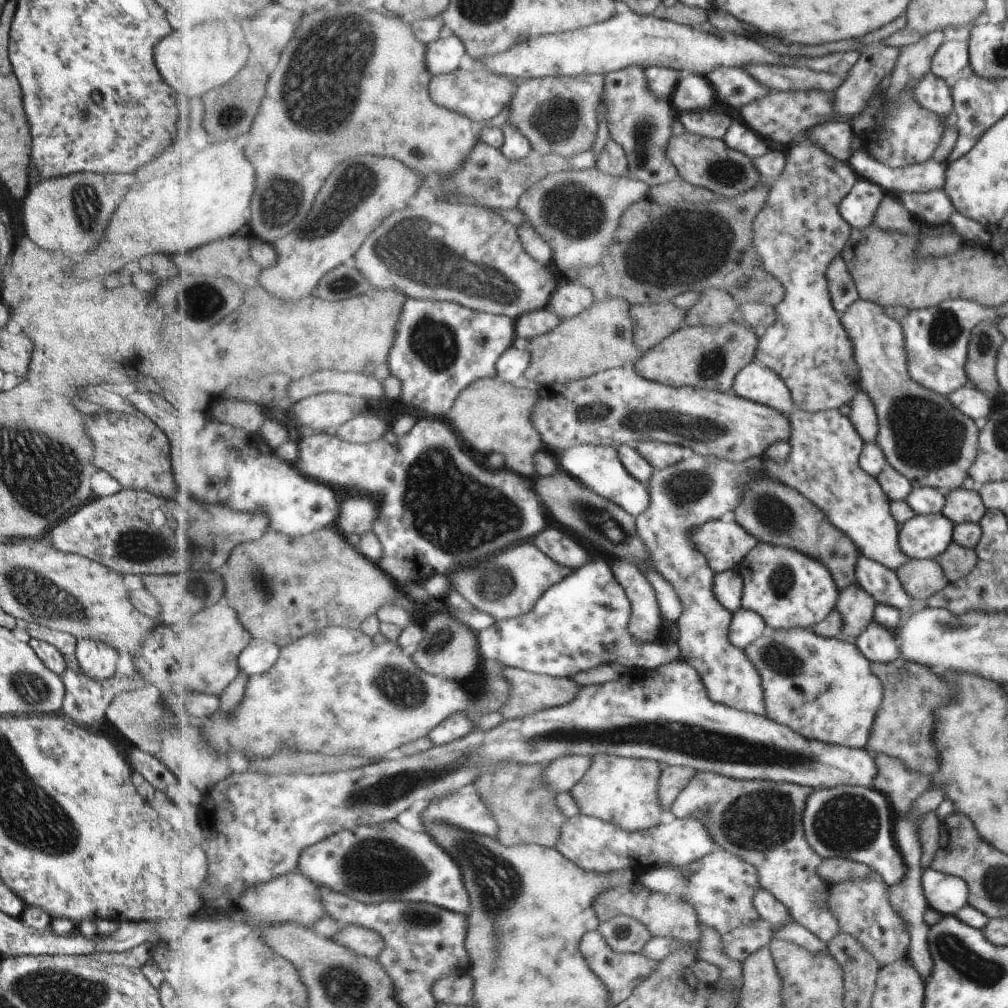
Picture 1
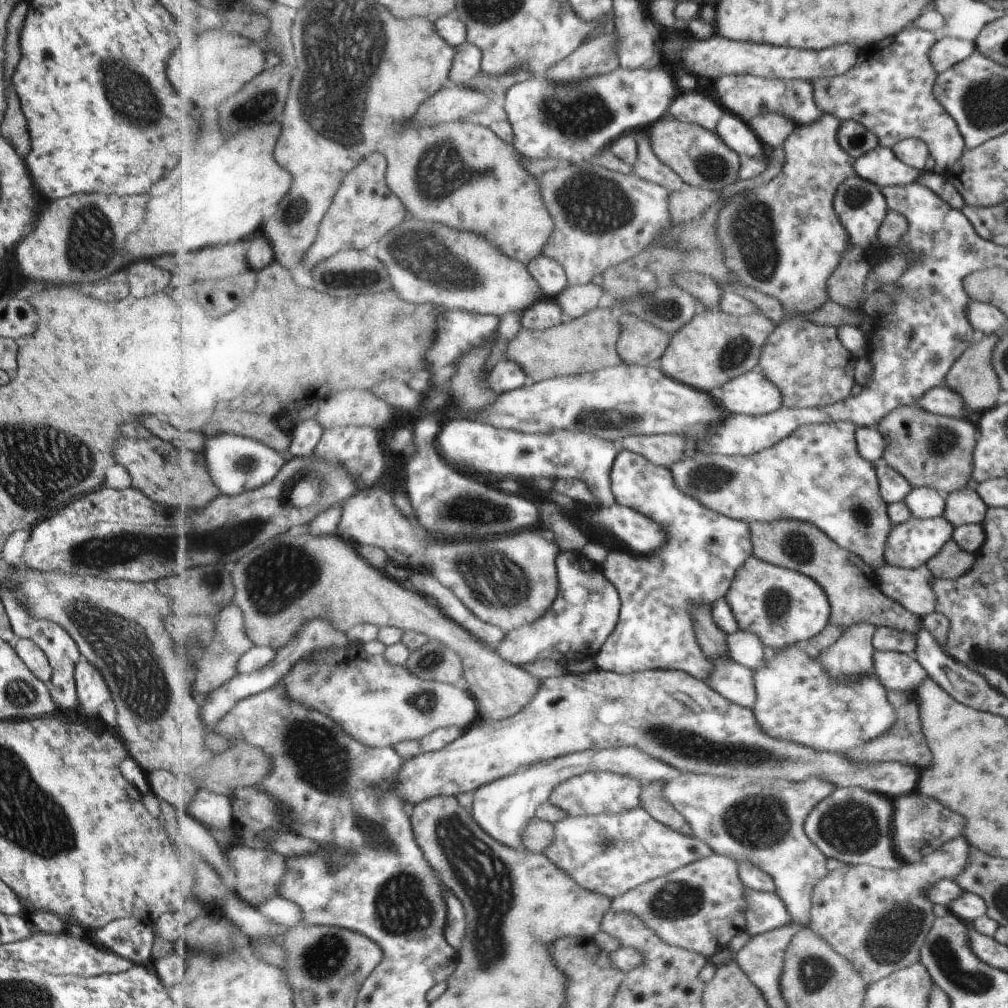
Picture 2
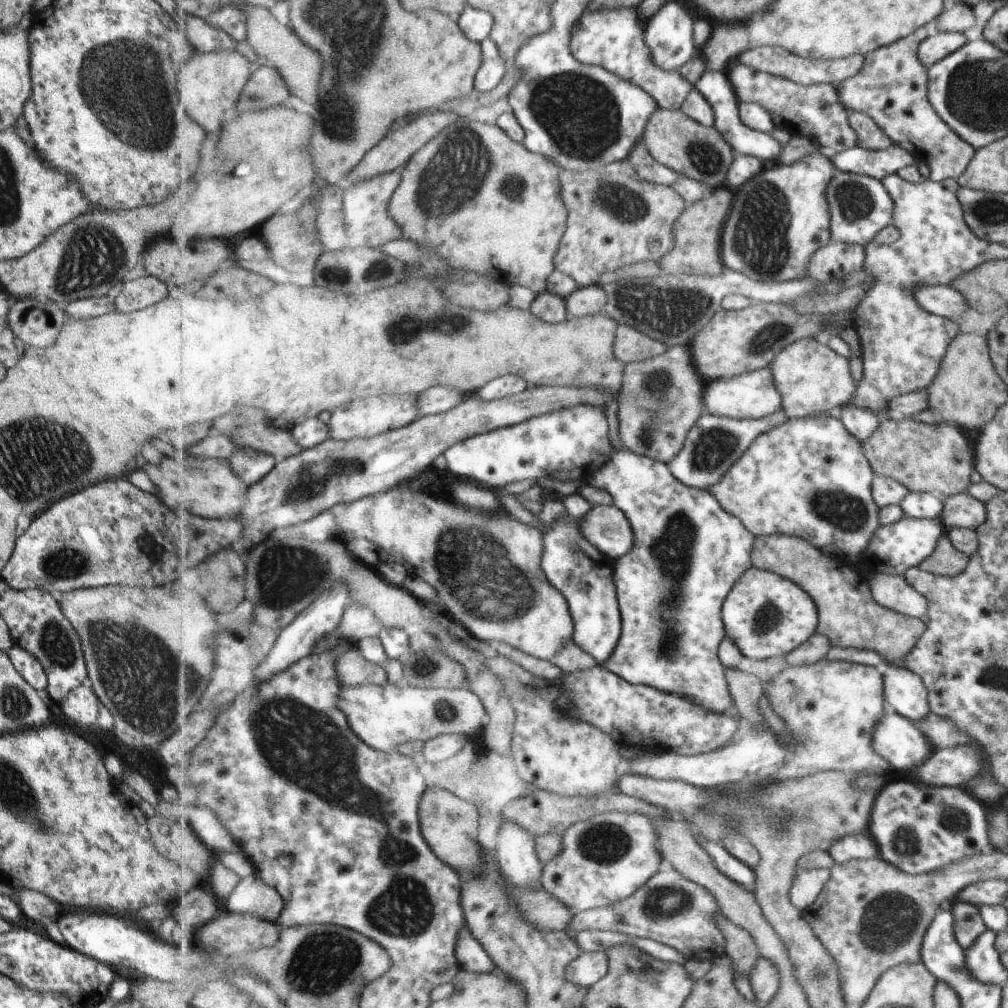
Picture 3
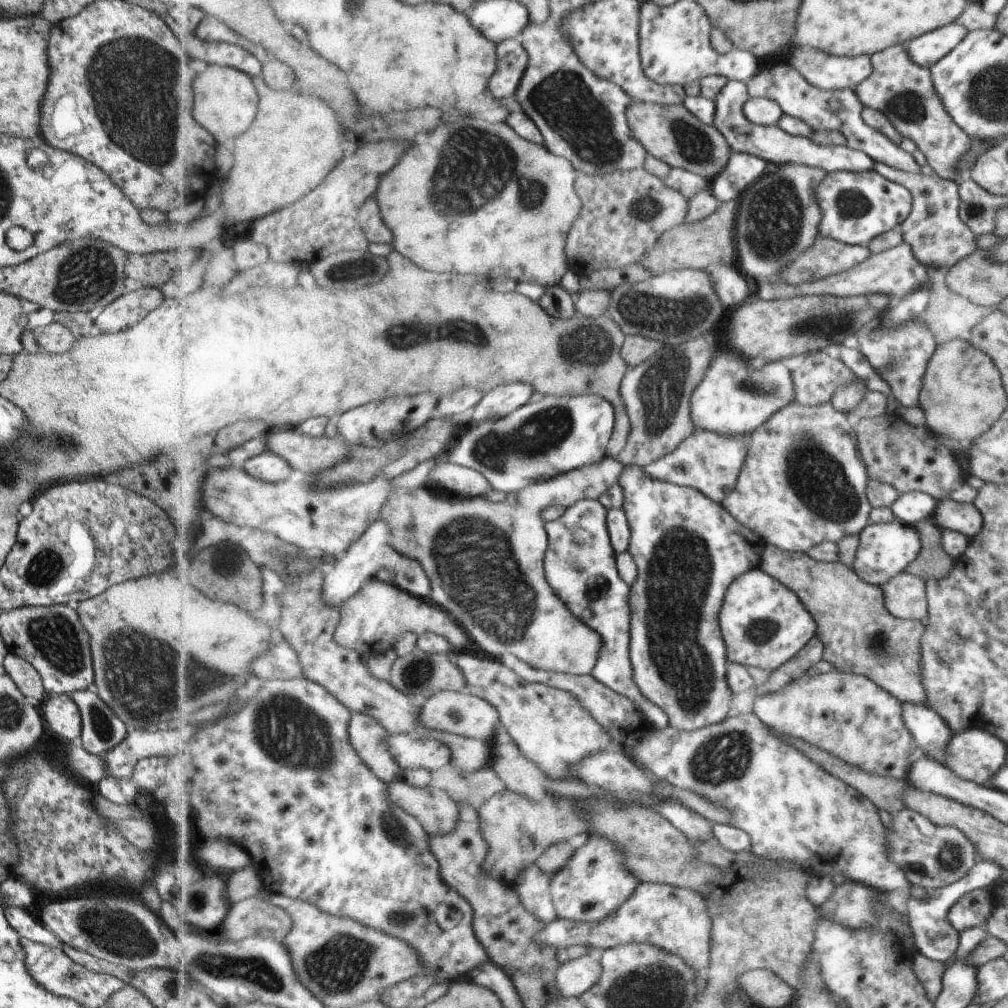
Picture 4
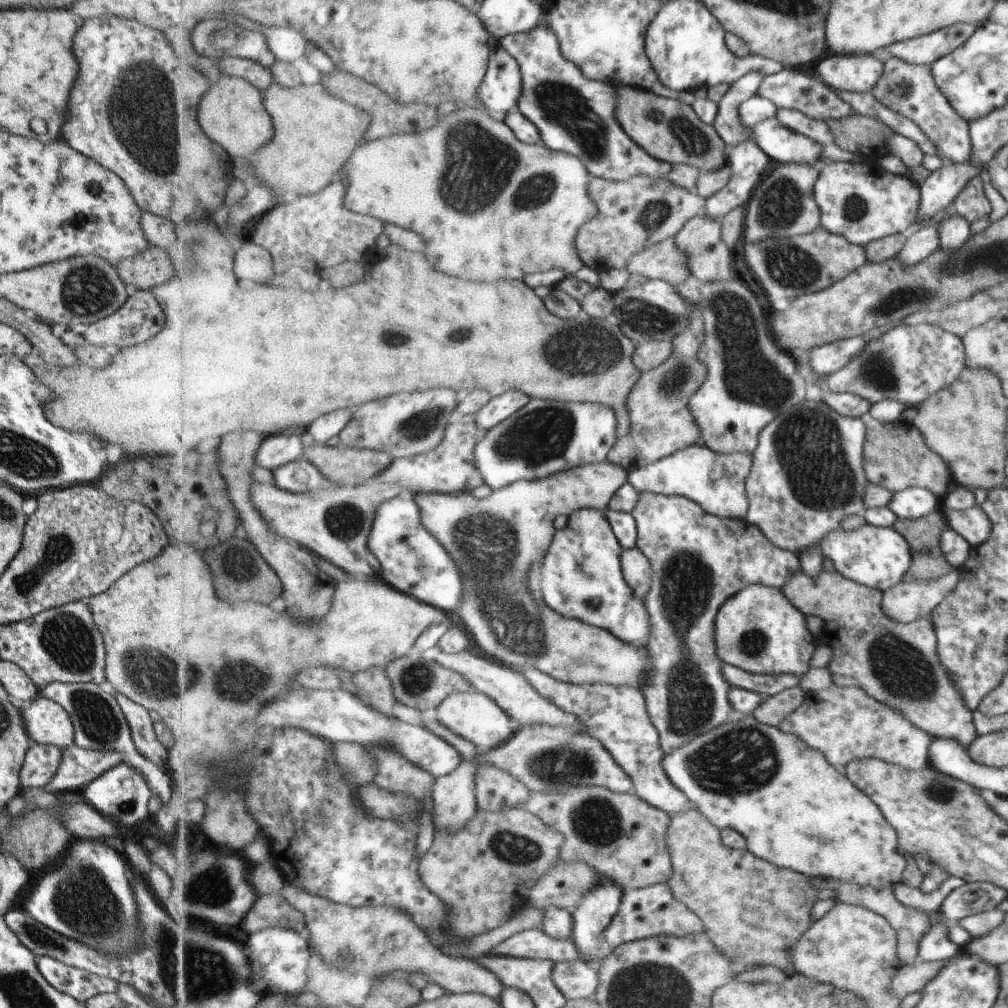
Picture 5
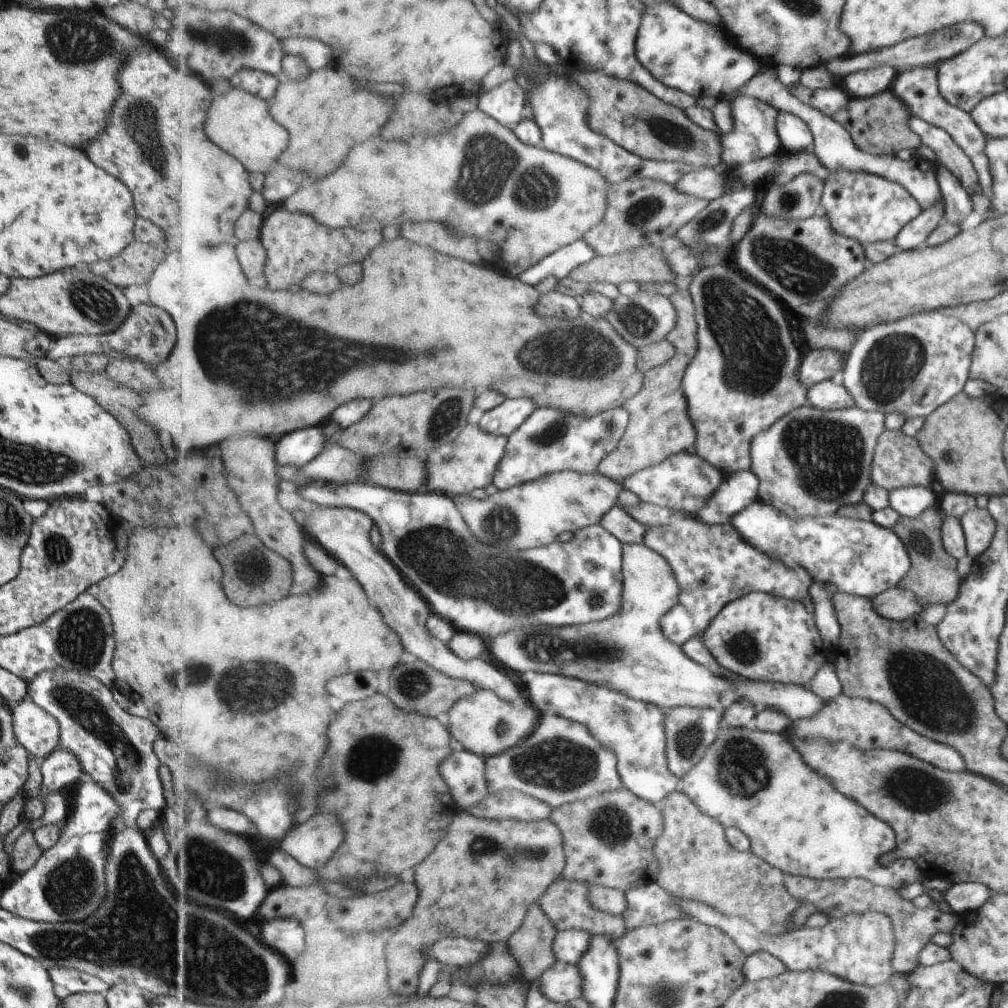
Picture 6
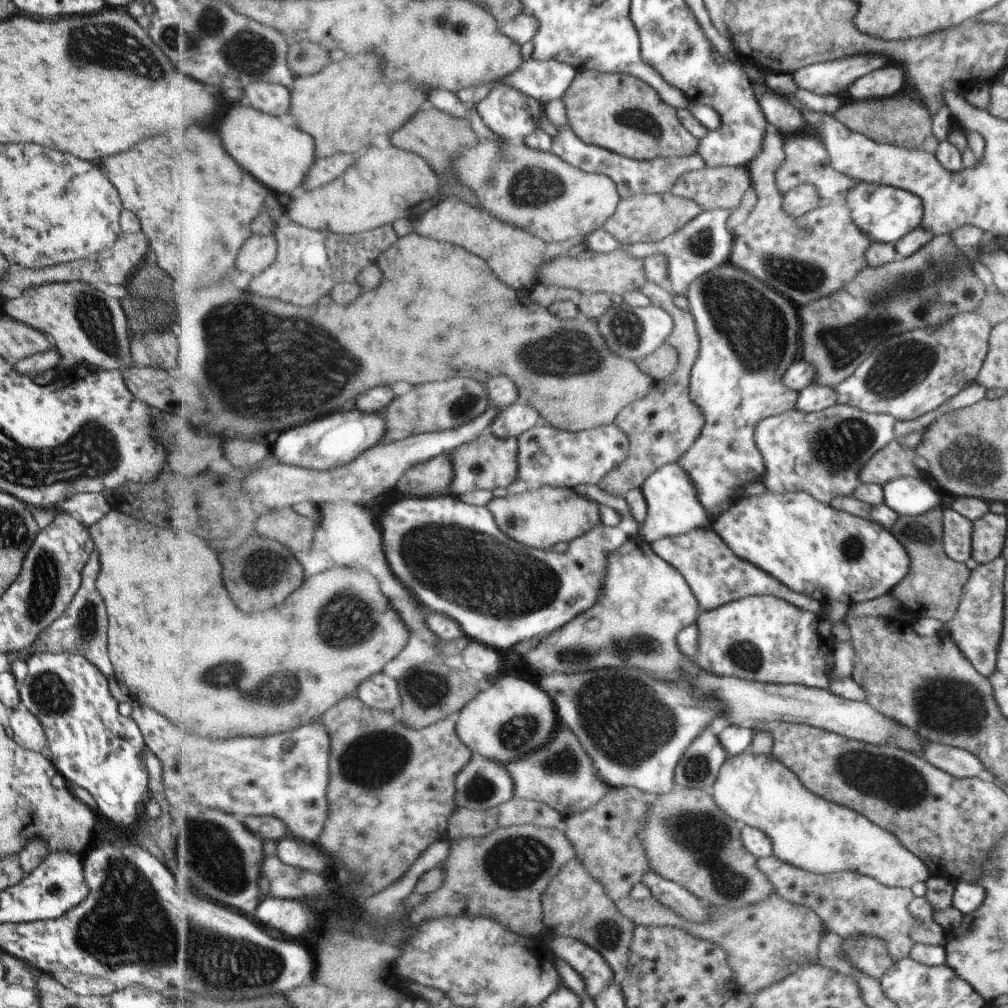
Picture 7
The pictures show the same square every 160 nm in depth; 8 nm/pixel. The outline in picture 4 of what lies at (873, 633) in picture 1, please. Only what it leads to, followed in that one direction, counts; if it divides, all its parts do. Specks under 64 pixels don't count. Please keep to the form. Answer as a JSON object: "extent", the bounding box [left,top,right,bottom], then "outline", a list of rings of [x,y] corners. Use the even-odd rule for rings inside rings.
{"extent":[902,704,951,764],"outline":[[[904,704],[902,710],[915,750],[943,764],[951,740],[949,726],[925,704]]]}

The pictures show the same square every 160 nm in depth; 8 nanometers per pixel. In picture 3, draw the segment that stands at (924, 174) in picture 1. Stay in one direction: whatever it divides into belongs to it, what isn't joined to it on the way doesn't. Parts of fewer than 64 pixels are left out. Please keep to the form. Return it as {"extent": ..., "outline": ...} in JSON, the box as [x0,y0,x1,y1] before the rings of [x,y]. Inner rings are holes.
{"extent":[831,145,917,181],"outline":[[[896,145],[887,150],[853,147],[841,153],[832,153],[831,157],[838,172],[869,176],[879,181],[917,163],[909,152]]]}

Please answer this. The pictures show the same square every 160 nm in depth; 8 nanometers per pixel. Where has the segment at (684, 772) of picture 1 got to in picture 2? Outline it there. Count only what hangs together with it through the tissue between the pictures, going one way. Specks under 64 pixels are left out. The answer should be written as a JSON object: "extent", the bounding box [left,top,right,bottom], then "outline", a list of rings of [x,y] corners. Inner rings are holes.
{"extent":[641,780,693,835],"outline":[[[669,780],[655,781],[650,785],[646,785],[642,794],[641,808],[672,829],[684,832],[686,835],[693,835],[692,826],[664,795],[664,788],[667,782]]]}

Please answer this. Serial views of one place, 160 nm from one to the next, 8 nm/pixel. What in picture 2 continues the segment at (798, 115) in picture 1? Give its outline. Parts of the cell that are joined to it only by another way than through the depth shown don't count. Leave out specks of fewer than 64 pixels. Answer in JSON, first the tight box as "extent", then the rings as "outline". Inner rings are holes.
{"extent":[749,111,798,148],"outline":[[[767,111],[752,118],[749,125],[761,140],[772,148],[784,146],[785,141],[796,130],[798,122],[777,111]]]}

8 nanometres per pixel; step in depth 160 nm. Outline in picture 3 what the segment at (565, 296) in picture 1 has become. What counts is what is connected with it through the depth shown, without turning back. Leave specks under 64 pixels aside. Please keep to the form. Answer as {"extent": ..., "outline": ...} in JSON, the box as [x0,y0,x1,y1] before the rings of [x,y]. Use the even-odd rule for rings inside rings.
{"extent":[566,285,608,318],"outline":[[[601,285],[579,287],[566,299],[568,315],[579,318],[606,311],[608,292]]]}

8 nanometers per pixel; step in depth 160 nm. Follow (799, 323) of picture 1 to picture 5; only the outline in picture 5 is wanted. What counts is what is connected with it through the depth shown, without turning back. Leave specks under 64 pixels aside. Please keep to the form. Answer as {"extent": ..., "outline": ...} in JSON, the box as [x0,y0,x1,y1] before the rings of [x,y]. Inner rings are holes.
{"extent":[745,163,822,242],"outline":[[[780,163],[768,176],[763,176],[754,188],[746,206],[745,242],[789,239],[813,232],[822,224],[822,210],[816,201],[815,186],[821,169],[813,165]]]}

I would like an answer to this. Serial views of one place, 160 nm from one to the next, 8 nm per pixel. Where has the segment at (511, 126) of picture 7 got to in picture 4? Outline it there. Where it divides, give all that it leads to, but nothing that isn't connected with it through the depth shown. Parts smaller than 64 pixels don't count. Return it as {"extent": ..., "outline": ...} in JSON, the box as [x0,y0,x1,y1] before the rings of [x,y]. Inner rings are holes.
{"extent":[489,38,528,100],"outline":[[[518,38],[508,39],[499,46],[499,68],[491,76],[489,88],[501,100],[515,96],[528,64],[528,57]]]}

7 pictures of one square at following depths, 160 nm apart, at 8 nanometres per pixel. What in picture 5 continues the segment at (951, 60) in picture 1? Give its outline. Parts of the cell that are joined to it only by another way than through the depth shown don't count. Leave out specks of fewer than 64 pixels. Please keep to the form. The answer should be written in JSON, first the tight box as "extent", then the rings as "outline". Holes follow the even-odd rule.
{"extent":[888,23,975,65],"outline":[[[955,23],[926,35],[888,46],[889,53],[912,65],[931,65],[952,53],[974,31],[975,24]]]}

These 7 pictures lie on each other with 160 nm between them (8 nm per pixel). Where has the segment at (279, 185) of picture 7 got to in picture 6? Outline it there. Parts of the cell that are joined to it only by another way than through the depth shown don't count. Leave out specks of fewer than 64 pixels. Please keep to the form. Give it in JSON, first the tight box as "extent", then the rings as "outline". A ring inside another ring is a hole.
{"extent":[205,86,289,172],"outline":[[[230,86],[224,93],[214,97],[208,122],[209,124],[205,124],[205,127],[210,139],[217,146],[225,148],[225,152],[229,152],[231,156],[237,156],[237,160],[241,160],[245,164],[245,168],[249,168],[251,172],[265,172],[281,156],[281,152],[289,146],[289,132],[271,118],[267,101],[260,96],[255,96],[255,93],[239,87]]]}

